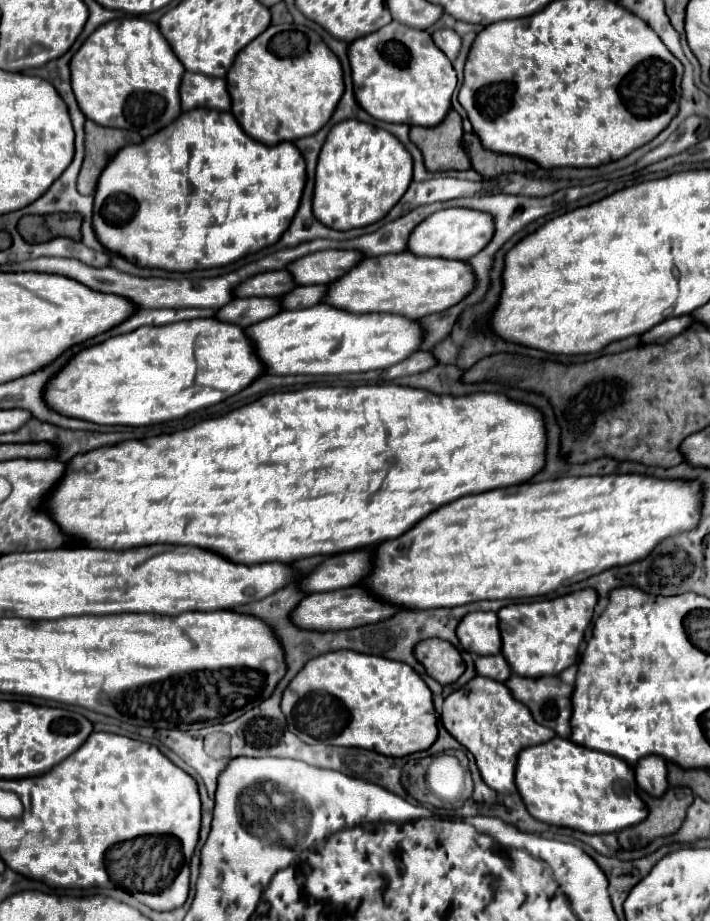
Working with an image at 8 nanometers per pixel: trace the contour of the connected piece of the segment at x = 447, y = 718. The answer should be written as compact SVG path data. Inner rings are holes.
M475 675L463 689L445 697L441 723L463 747L473 753L483 781L491 789L505 793L515 791L513 777L519 751L555 737L549 727L535 723L529 709L523 703L515 701L511 691L503 683L481 675Z

